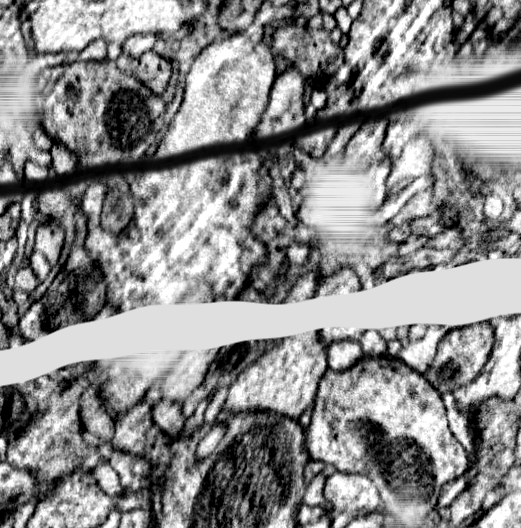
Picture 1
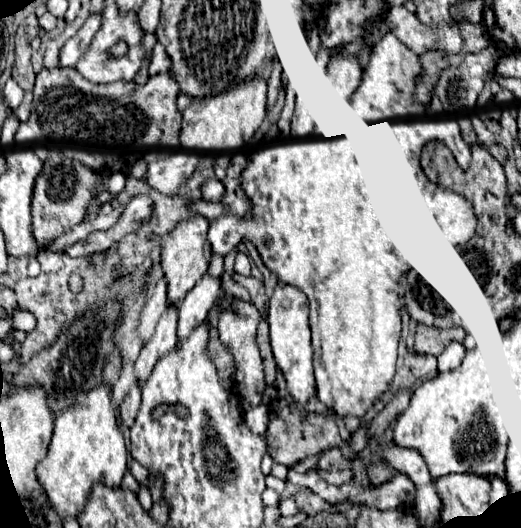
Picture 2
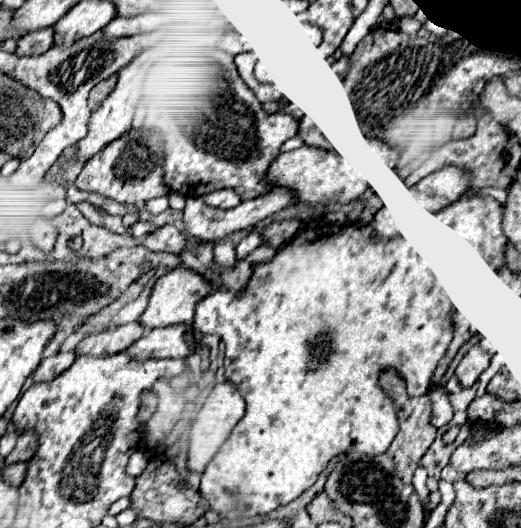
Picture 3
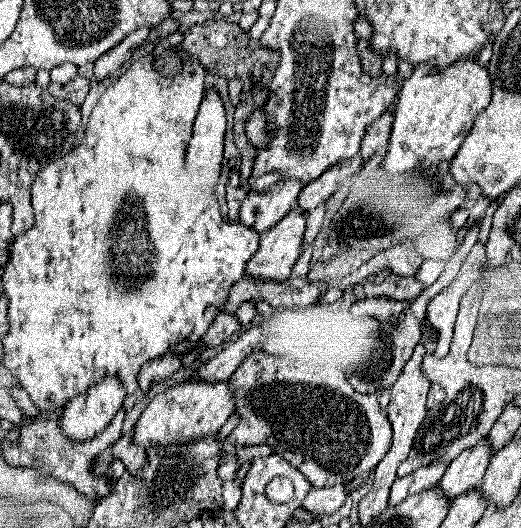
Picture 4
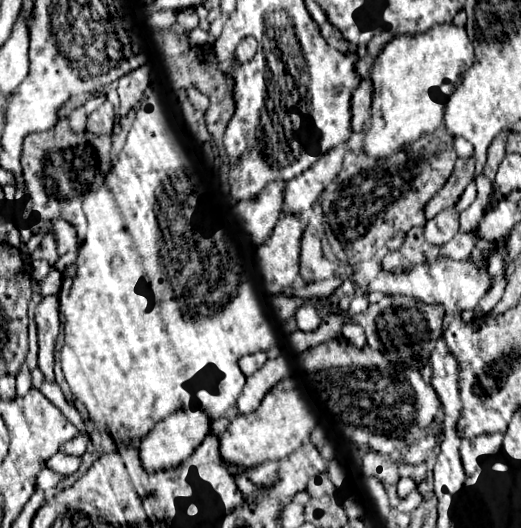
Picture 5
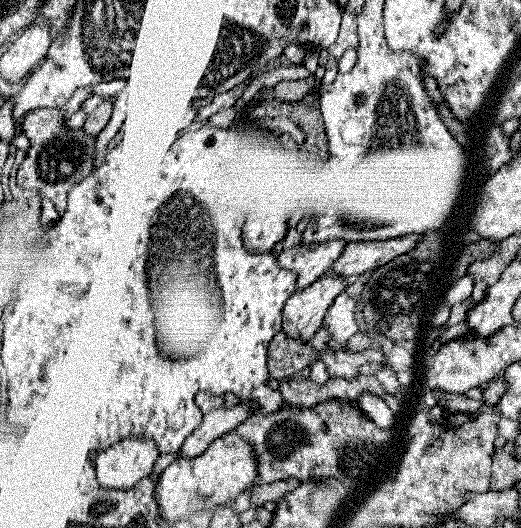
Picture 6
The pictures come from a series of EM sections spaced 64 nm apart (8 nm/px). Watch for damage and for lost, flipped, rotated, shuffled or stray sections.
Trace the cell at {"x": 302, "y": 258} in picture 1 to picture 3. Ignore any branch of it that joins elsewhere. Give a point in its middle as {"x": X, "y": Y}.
{"x": 225, "y": 258}

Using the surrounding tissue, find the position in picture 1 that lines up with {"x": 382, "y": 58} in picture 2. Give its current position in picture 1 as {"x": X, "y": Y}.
{"x": 126, "y": 397}

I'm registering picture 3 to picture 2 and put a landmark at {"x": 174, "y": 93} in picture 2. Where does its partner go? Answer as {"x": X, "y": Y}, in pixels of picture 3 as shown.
{"x": 286, "y": 134}

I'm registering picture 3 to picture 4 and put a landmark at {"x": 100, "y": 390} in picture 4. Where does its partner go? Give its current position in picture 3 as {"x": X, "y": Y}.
{"x": 431, "y": 200}

